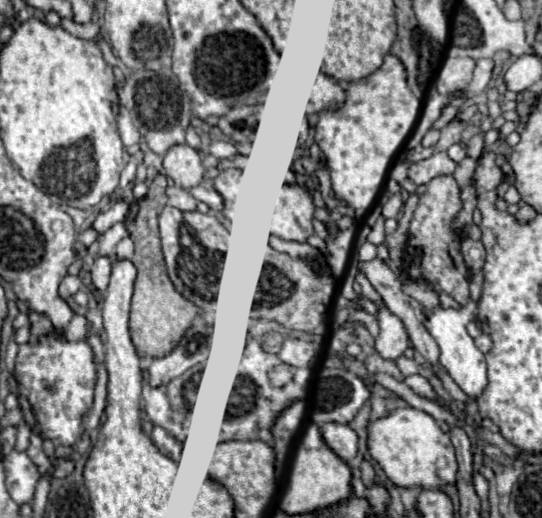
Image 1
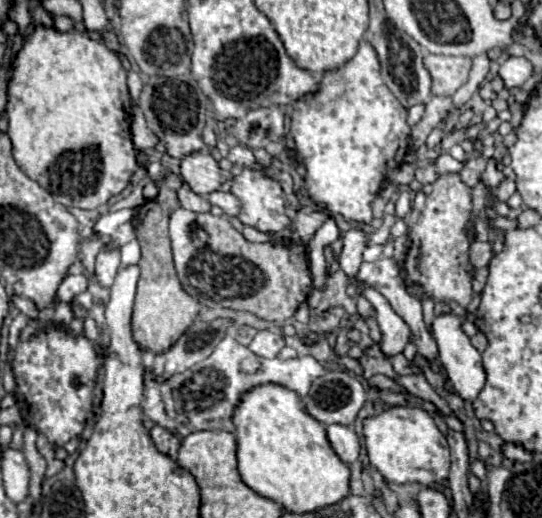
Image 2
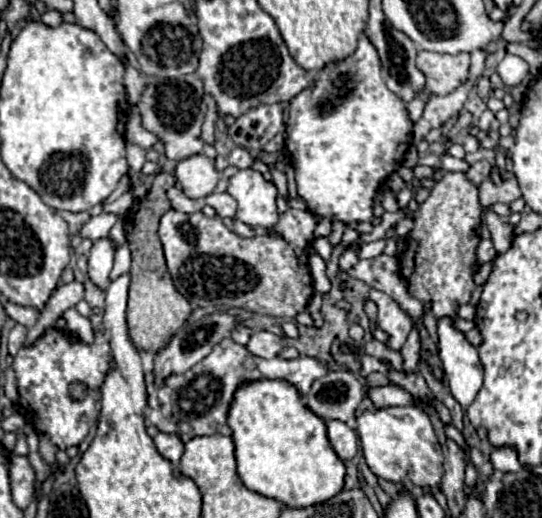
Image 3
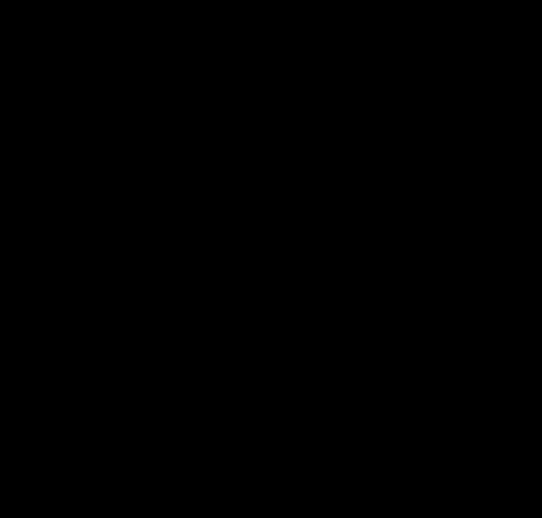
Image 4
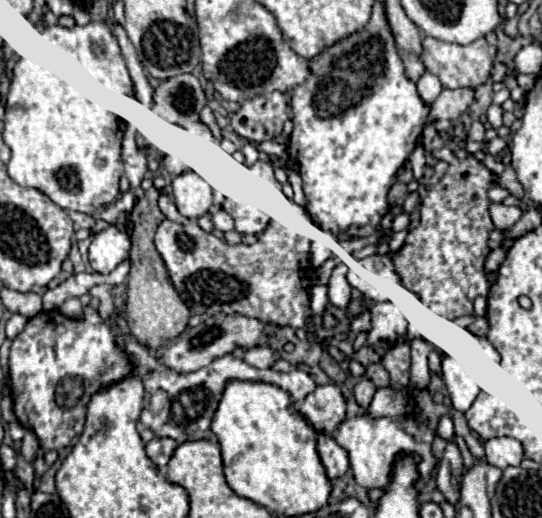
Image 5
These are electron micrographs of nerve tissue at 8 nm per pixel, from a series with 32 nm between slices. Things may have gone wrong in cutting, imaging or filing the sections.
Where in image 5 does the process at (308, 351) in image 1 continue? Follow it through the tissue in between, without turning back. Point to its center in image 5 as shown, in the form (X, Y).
(262, 357)

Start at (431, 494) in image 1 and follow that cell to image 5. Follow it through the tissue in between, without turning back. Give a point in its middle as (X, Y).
(431, 515)

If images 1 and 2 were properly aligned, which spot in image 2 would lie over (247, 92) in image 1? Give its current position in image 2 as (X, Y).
(262, 96)

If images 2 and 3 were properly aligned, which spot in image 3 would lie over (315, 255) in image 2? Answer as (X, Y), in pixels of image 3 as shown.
(312, 253)

